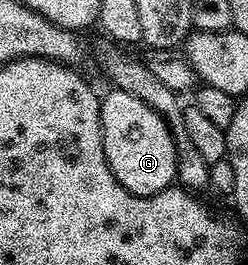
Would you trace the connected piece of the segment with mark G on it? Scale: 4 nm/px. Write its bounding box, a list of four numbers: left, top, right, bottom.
[99,88,177,197]

